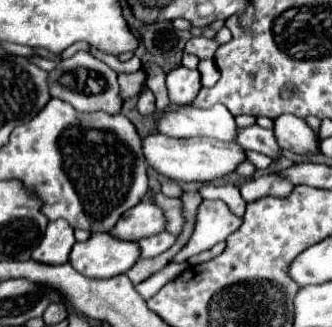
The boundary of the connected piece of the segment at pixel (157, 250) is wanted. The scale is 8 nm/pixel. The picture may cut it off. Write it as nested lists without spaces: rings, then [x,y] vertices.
[[[159,232],[155,236],[141,238],[137,244],[141,250],[141,258],[153,258],[153,256],[165,252],[173,242],[175,242],[175,238],[169,232]]]

